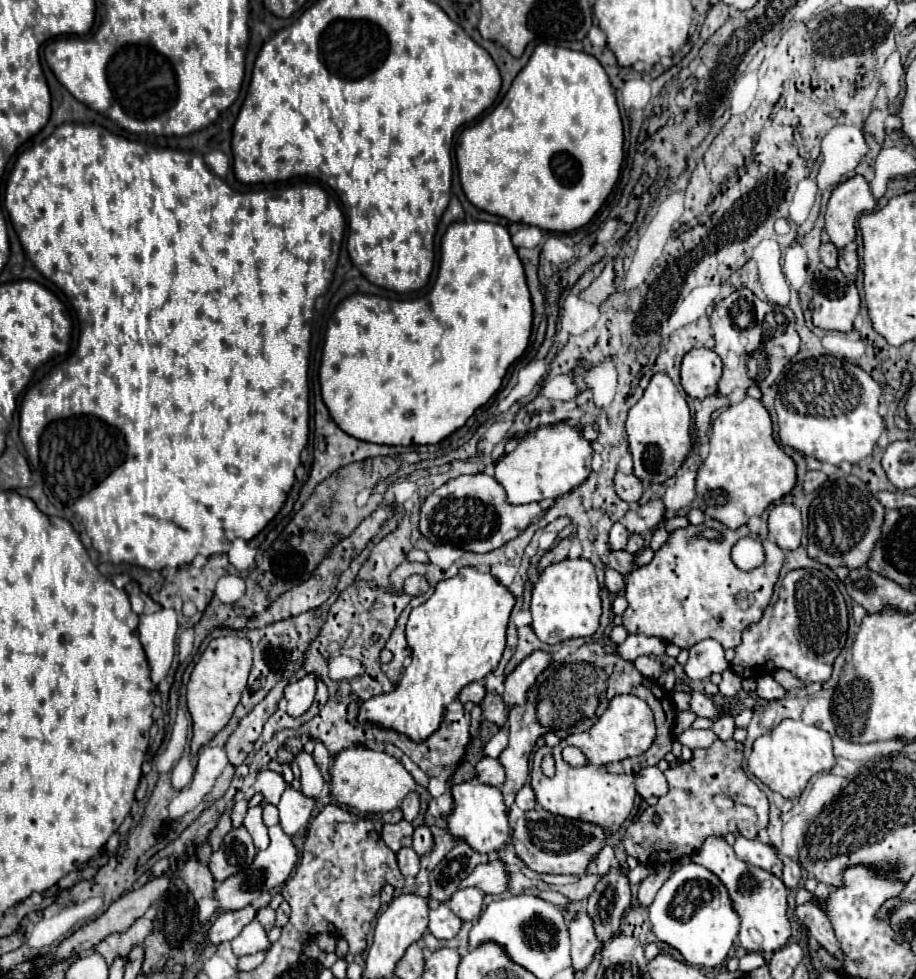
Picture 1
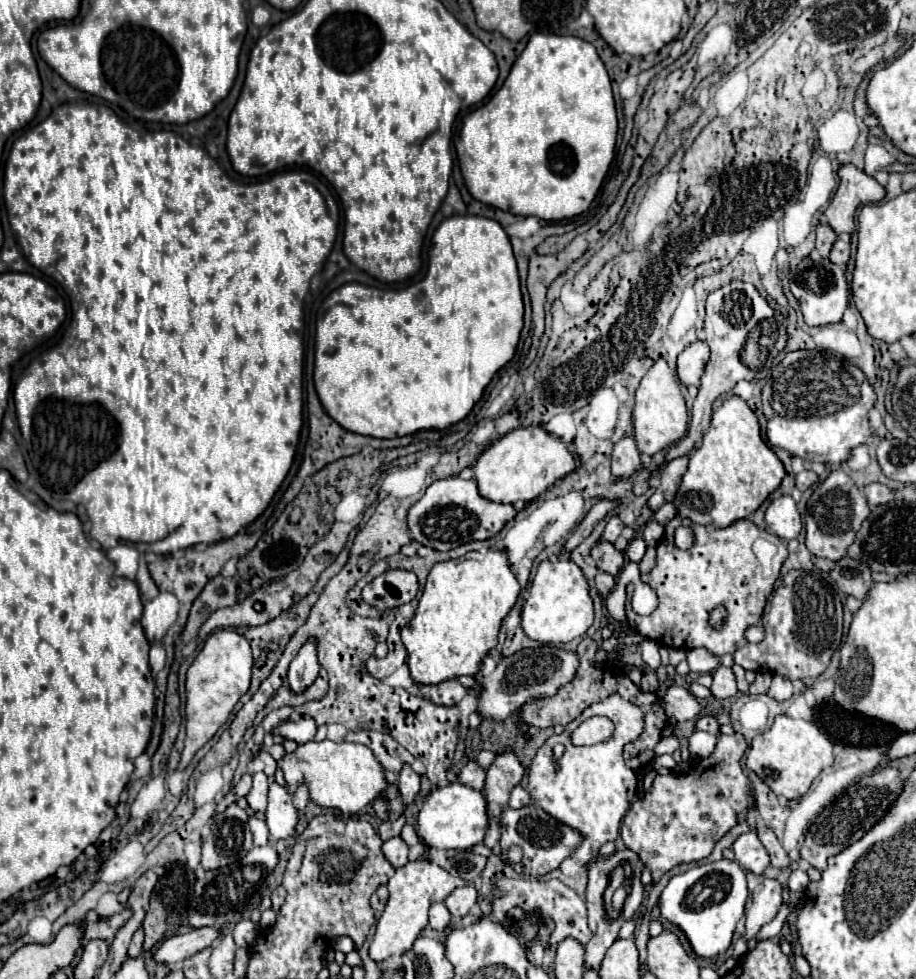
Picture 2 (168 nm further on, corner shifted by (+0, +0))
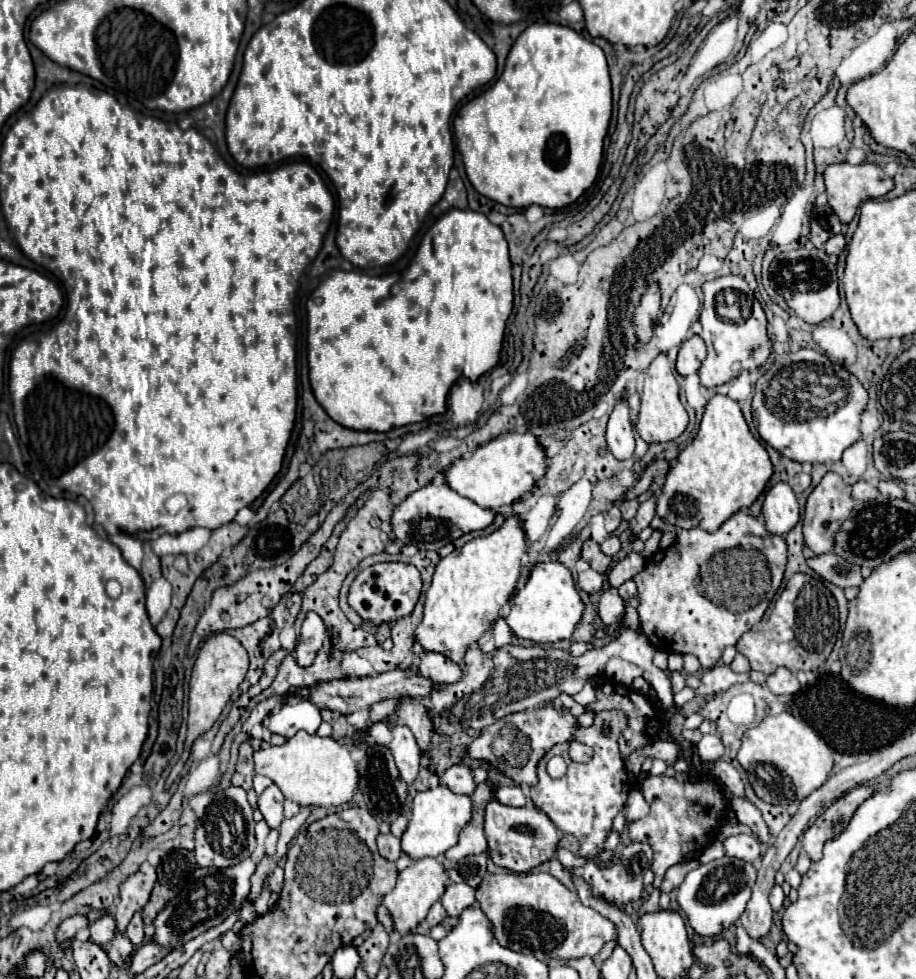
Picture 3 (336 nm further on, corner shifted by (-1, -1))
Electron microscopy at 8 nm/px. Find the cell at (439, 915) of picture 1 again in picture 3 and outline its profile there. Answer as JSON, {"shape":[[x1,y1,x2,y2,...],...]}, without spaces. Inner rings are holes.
{"shape":[[437,901,431,909,429,909,429,915,427,915,427,923,429,923,429,927,435,927,435,925,439,925,443,919,447,917,447,913,445,913,445,909,443,909,443,905,441,905,441,901]]}

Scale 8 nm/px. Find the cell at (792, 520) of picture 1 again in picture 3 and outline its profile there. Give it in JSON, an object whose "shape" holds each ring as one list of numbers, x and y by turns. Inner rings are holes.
{"shape":[[787,483,773,485,763,501,763,517,765,527,773,535,787,535,799,521,799,505,795,493],[767,507,767,517,765,517]]}

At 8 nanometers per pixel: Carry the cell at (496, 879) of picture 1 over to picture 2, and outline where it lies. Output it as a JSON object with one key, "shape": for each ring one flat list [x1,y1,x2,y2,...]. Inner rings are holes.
{"shape":[[414,860,406,866,398,868,396,874,388,882,390,898,388,904,378,920,378,928,370,946,370,958,376,962,386,960,392,954,402,954,410,950,414,940,420,936,424,926,428,924,428,908,434,902,442,902,454,888,466,886,468,882,462,878,454,878,446,870,442,870,438,864,426,862,426,860]]}

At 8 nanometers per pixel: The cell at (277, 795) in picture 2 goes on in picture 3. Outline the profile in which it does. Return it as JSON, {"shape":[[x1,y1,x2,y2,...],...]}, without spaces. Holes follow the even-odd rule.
{"shape":[[269,785,263,791,263,795,259,795,259,811,263,813,263,817,271,829,279,829,285,819,283,801,285,801,285,797,277,785]]}

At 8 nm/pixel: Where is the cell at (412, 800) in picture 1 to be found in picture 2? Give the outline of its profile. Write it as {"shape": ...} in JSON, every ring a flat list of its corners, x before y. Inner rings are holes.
{"shape":[[404,764,400,770,400,776,398,776,398,788,400,788,400,794,404,798,404,804,412,804,414,796,420,790,420,774,416,774,412,770,412,766]]}

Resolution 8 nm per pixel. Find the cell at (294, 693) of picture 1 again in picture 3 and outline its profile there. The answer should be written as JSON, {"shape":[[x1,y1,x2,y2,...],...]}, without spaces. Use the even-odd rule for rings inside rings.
{"shape":[[307,613,307,619,303,621,303,629,301,629,297,649,293,653,299,667,311,667,313,665,325,637,327,637,327,631,325,631,325,625,319,619,319,615]]}

